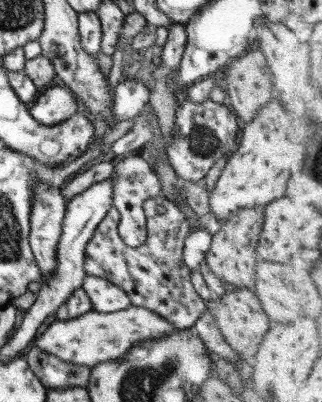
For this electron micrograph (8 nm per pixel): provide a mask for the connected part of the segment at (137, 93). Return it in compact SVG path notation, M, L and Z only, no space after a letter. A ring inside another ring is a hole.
M123 79L117 83L113 91L113 118L109 129L113 129L119 121L133 119L148 103L149 89L140 79Z

